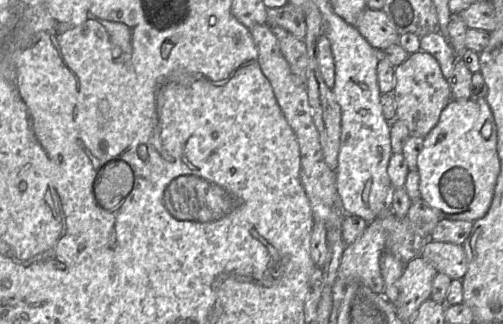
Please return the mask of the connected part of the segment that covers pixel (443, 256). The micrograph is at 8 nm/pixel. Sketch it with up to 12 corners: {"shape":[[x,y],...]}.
{"shape":[[428,240],[420,256],[437,273],[461,280],[462,245]]}

